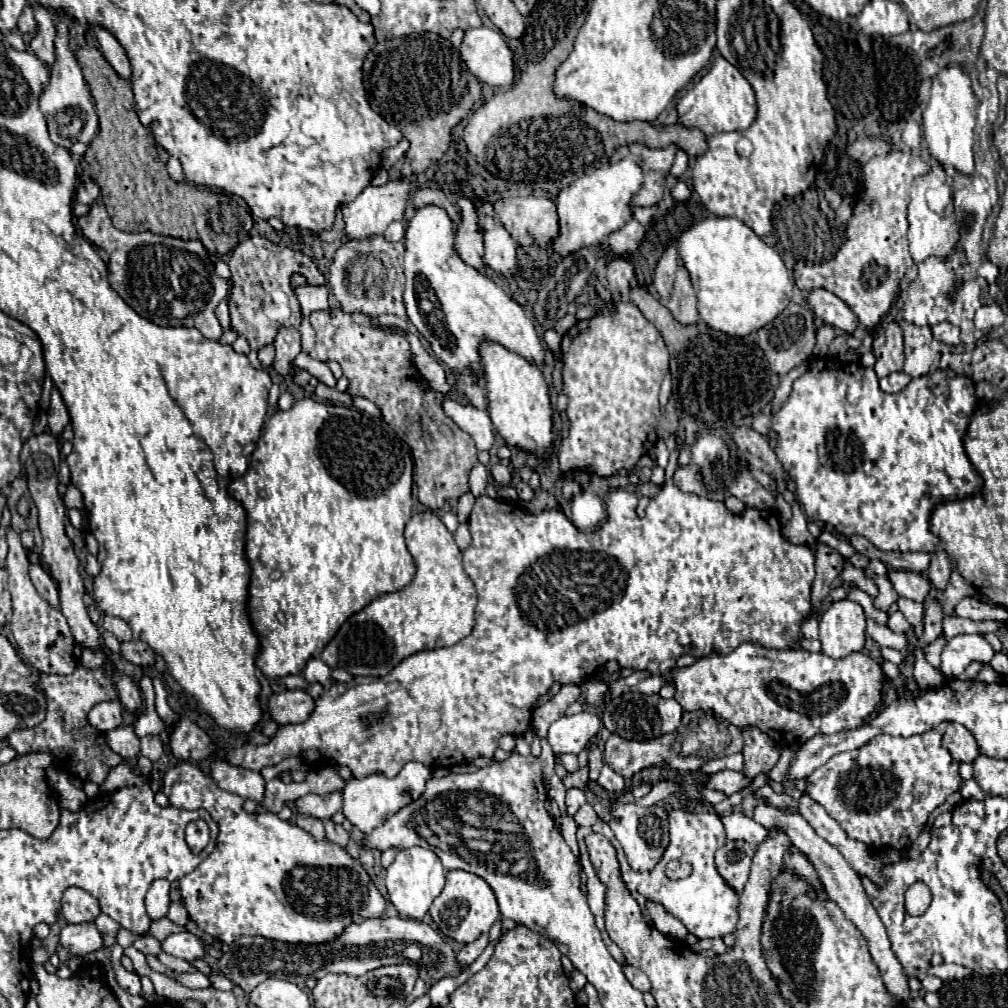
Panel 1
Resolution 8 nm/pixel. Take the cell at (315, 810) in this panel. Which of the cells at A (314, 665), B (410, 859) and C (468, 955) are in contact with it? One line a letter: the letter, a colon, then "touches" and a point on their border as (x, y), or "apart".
A: apart
B: apart
C: apart

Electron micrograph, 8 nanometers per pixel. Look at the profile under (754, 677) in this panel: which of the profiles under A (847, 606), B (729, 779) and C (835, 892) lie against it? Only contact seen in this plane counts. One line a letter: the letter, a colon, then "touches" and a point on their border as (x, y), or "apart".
A: touches (840, 658)
B: apart
C: apart

